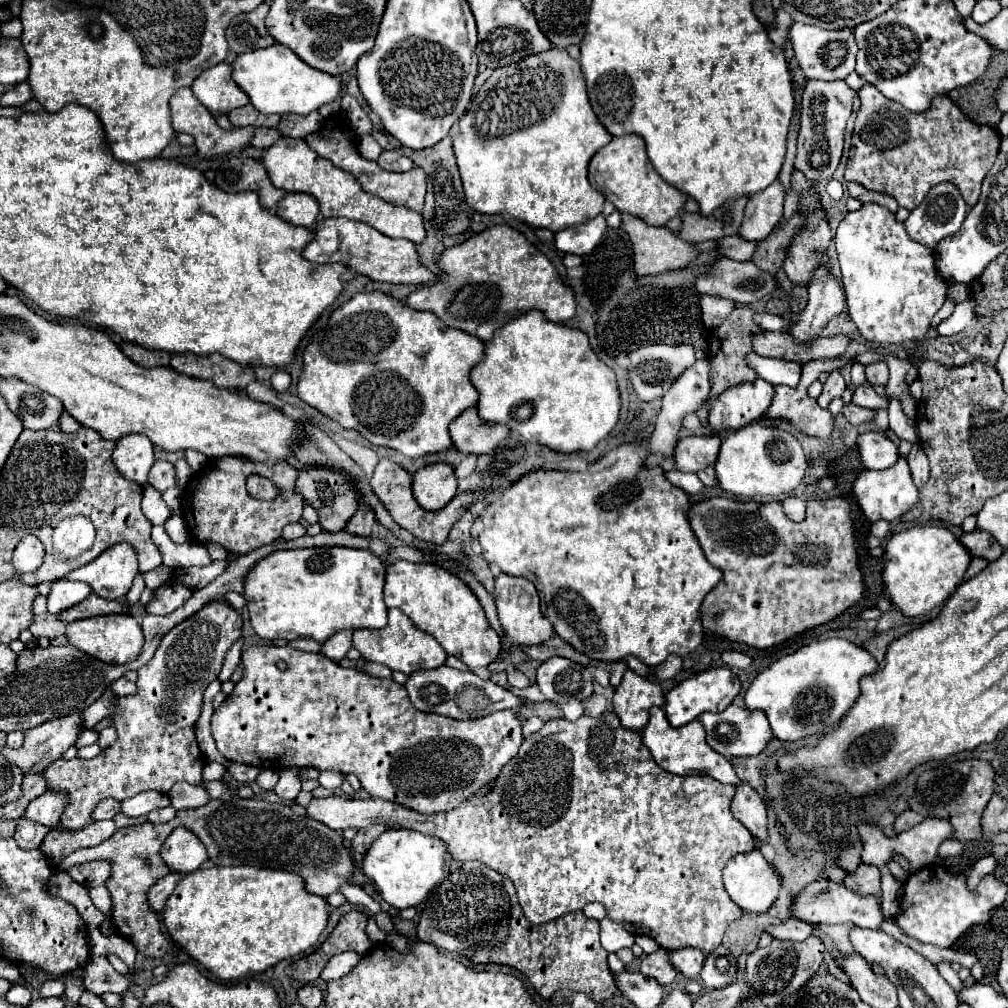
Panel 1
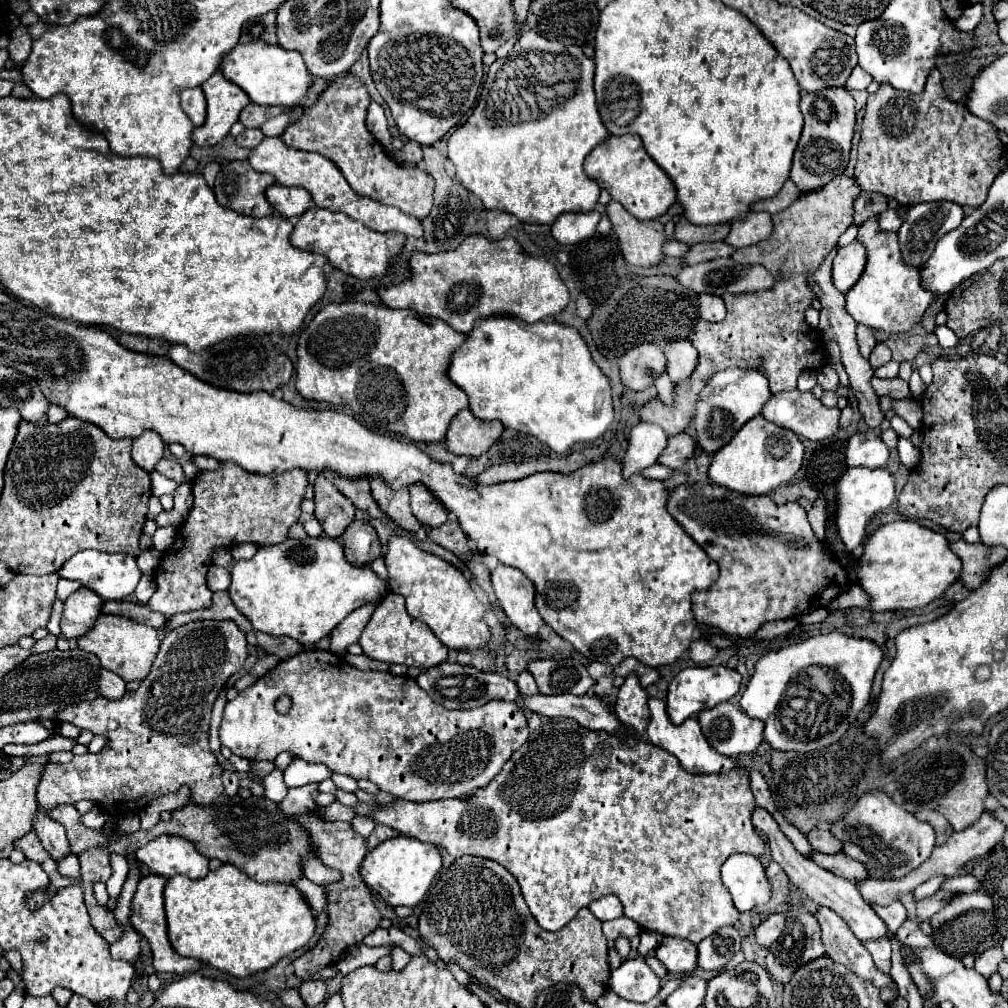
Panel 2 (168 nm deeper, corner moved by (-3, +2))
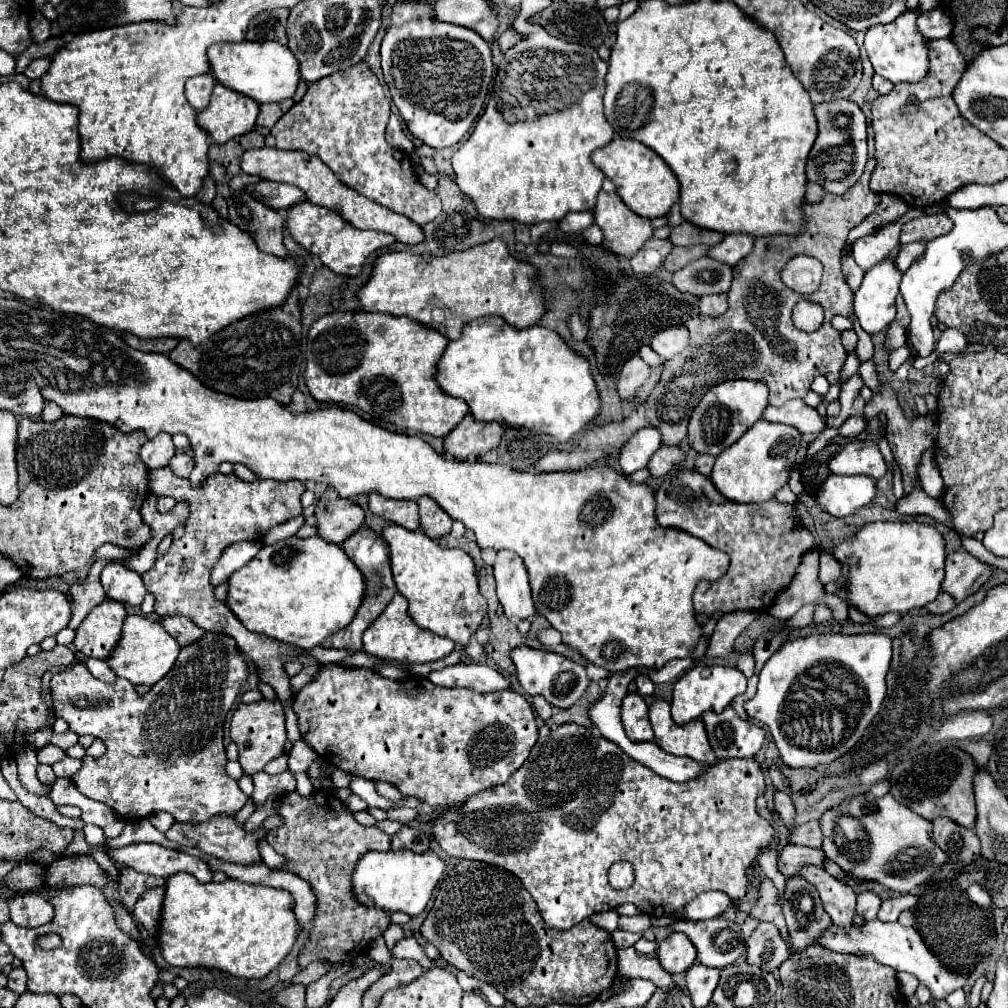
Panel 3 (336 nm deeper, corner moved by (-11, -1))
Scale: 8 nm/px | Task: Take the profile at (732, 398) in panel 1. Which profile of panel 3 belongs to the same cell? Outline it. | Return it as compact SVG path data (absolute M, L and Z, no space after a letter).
M734 379L714 385L692 411L688 425L688 439L696 453L706 453L718 457L724 449L736 443L758 419L762 419L764 409L768 407L768 387L764 381Z

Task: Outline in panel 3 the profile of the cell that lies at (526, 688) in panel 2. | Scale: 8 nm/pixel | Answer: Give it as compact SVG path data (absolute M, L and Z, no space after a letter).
M536 695L536 697L532 699L532 707L534 707L534 711L540 715L542 721L548 721L548 719L552 717L552 705L550 705L542 695Z

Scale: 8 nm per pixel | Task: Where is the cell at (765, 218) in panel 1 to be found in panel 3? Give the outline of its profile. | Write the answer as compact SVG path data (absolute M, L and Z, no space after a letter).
M730 233L724 237L724 241L720 245L714 245L710 247L710 257L712 259L718 259L718 261L724 261L728 265L736 265L740 259L744 259L752 247L754 247L754 239L752 235L746 235L746 233Z

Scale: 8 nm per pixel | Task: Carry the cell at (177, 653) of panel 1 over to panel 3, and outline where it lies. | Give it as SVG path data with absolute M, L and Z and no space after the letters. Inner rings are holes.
M208 631L202 639L180 649L174 667L164 679L160 679L146 695L138 695L130 681L116 679L116 685L104 685L88 673L84 665L74 665L52 677L52 701L58 719L64 719L76 733L94 735L104 741L106 753L98 759L84 757L82 769L70 777L74 787L96 801L106 803L122 819L142 819L156 811L168 811L176 821L208 821L216 813L236 815L248 801L236 783L226 773L224 751L224 721L226 713L240 695L242 685L248 679L248 665L232 637L226 633ZM76 699L86 699L86 707L78 707Z

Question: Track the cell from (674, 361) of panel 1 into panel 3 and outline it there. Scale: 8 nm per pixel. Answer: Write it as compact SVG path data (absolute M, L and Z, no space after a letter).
M634 355L622 367L622 379L618 377L618 393L622 399L632 397L650 377L650 365L640 357Z

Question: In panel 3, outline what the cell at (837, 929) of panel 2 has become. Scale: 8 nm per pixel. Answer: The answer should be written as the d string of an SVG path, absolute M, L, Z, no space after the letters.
M804 867L800 875L816 887L832 923L836 927L850 927L856 913L856 893L852 891L852 887L848 887L844 881L834 879L820 867Z

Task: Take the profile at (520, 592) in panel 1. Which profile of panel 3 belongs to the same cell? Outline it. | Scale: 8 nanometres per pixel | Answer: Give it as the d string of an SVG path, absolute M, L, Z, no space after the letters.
M500 551L494 563L494 577L498 601L502 603L506 617L532 619L536 609L524 561L512 551Z

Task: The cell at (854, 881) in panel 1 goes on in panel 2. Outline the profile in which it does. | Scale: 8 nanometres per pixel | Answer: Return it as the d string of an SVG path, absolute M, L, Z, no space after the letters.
M814 850L814 852L812 852L812 860L814 860L818 866L822 866L822 868L830 870L832 874L842 876L842 878L846 878L846 880L860 882L860 880L866 880L866 878L868 878L868 872L866 872L864 864L848 858L848 856L842 854L842 852L840 852L840 854L822 854L822 852L816 852L816 850Z

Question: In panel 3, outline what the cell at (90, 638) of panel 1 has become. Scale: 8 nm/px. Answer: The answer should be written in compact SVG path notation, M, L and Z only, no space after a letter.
M128 615L124 619L124 627L122 627L122 637L118 641L118 645L114 647L114 651L110 653L110 657L106 657L108 667L118 675L128 679L130 683L138 685L156 685L166 673L168 669L174 665L176 657L178 657L180 645L176 643L176 639L172 639L158 621L144 617L144 615Z

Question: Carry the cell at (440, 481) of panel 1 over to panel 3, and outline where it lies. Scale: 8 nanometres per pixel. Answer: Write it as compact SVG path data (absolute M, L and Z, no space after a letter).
M422 495L418 499L418 507L420 507L420 527L428 537L440 539L446 533L450 533L452 519L434 499L430 499L428 495Z

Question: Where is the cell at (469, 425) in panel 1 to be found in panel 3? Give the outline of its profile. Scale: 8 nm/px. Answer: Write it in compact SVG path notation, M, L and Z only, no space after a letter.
M468 413L462 423L444 439L444 449L450 457L464 461L468 457L480 457L490 449L496 449L502 441L502 435L502 423L480 423Z

